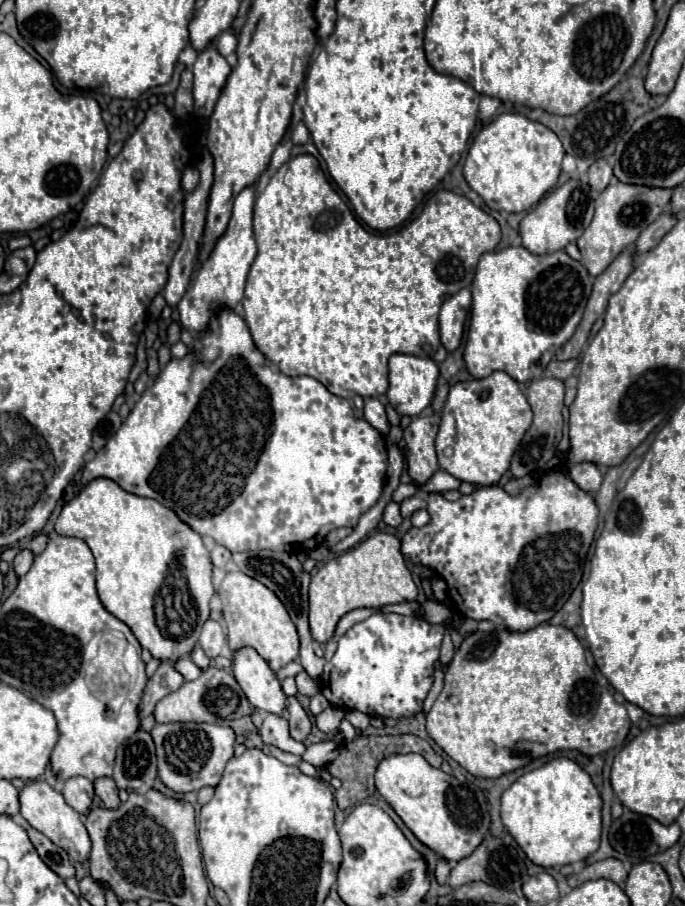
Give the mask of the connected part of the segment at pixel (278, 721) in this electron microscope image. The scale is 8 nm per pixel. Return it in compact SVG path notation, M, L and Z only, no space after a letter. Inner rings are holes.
M264 713L264 723L260 727L260 735L266 745L274 745L282 751L302 755L304 753L304 743L294 741L288 733L288 721L286 717L276 717L272 713Z

